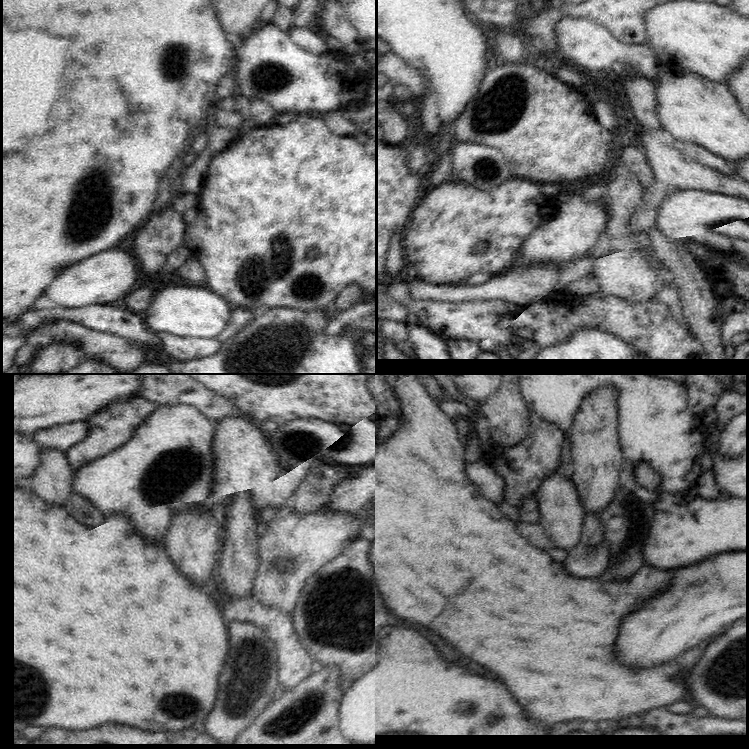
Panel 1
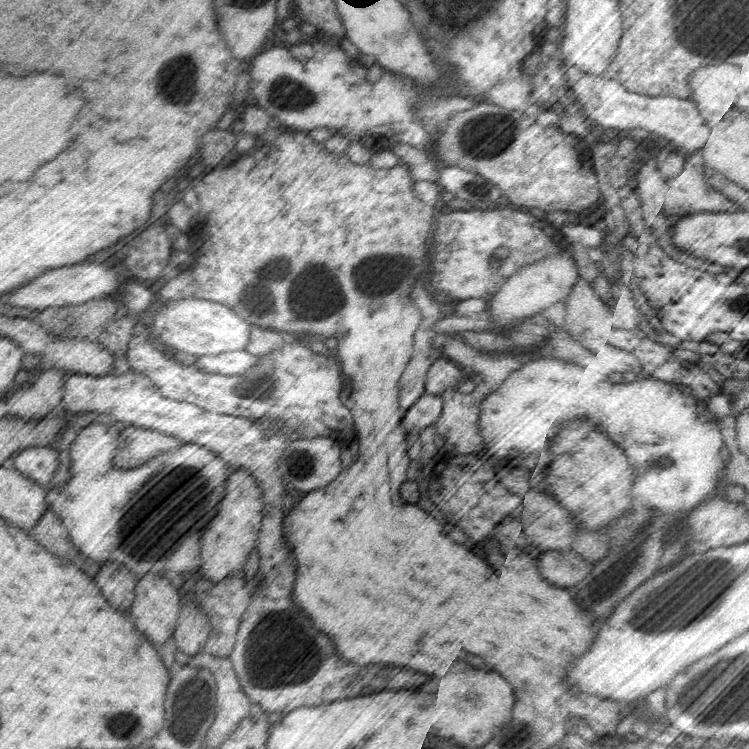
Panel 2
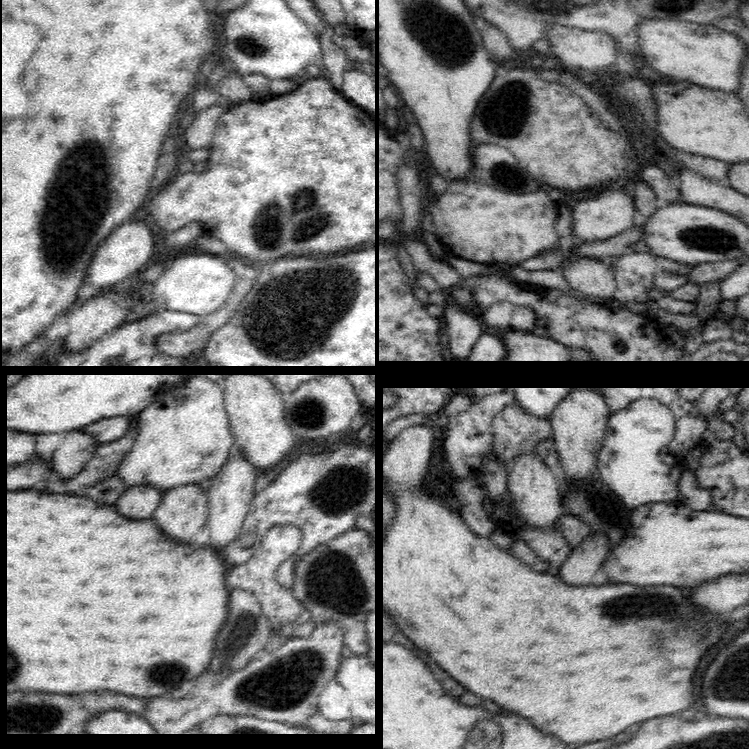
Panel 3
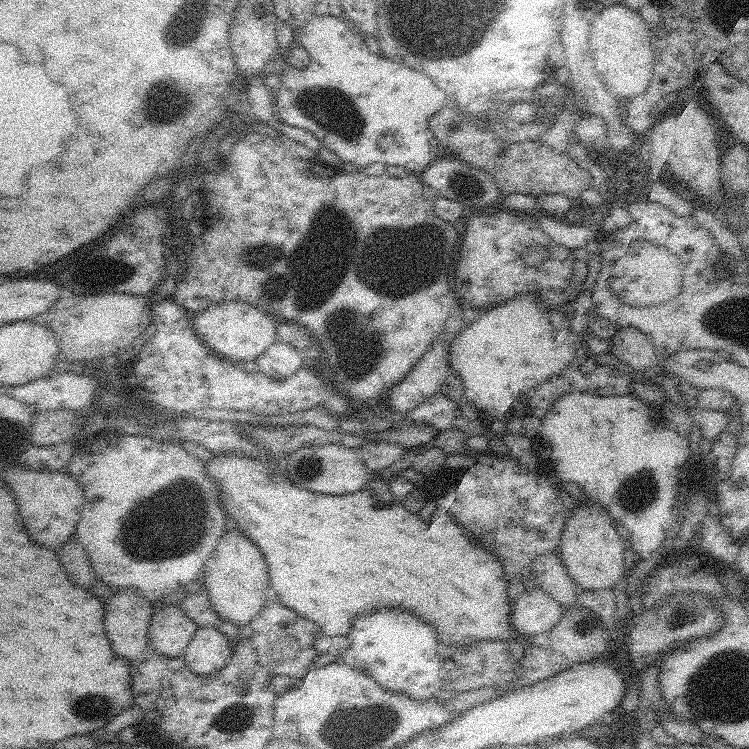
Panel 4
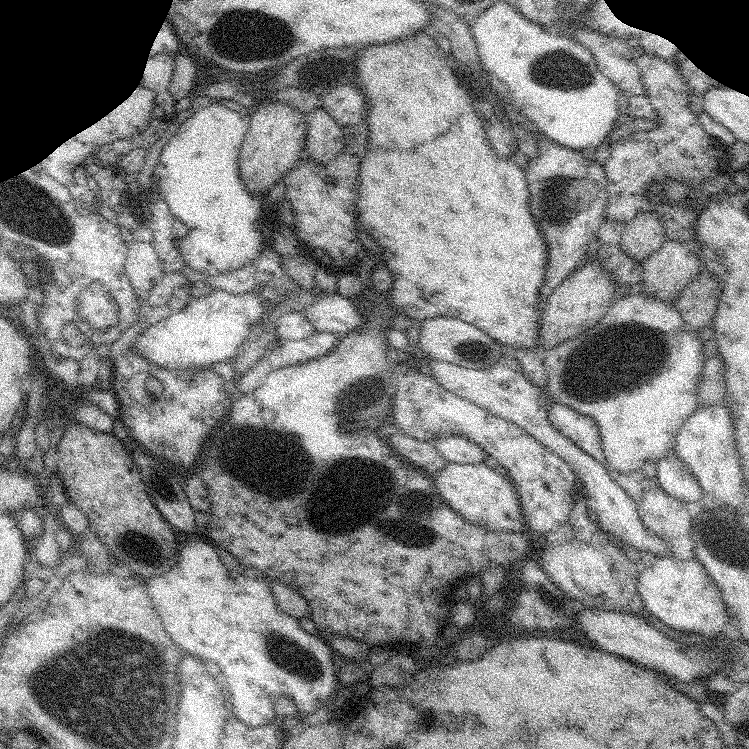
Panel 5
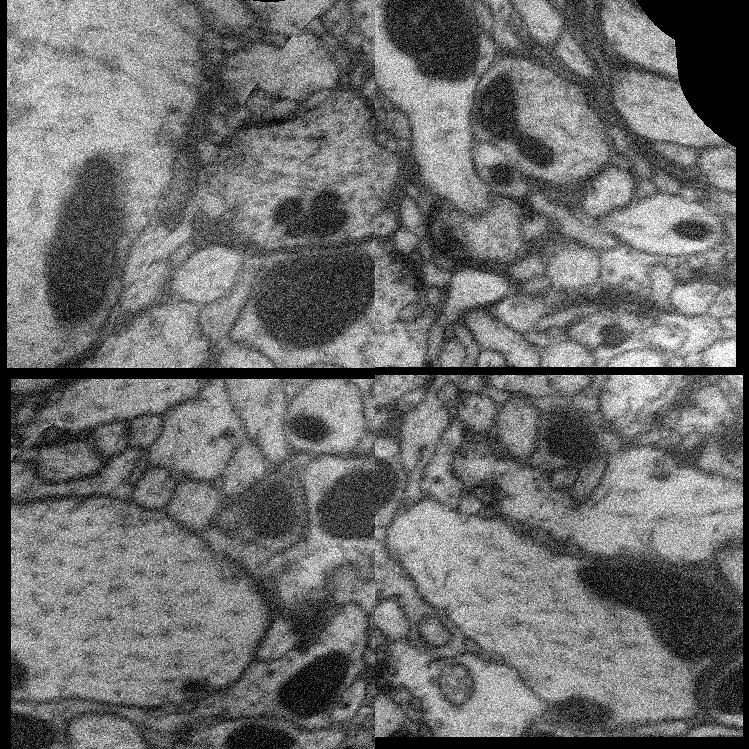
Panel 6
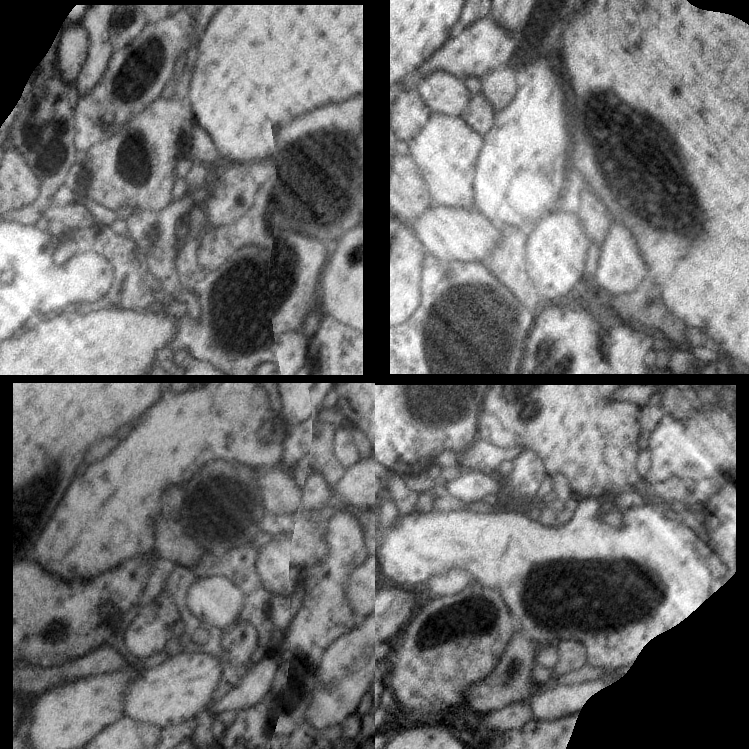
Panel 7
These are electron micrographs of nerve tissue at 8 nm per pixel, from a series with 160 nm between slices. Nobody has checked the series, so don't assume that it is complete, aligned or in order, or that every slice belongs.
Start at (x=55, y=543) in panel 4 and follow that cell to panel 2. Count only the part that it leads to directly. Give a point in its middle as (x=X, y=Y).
(x=16, y=499)

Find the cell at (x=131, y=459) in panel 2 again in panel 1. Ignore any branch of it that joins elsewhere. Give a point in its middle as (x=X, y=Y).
(x=113, y=425)

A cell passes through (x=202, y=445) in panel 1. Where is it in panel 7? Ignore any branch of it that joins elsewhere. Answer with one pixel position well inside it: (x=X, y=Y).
(x=445, y=150)

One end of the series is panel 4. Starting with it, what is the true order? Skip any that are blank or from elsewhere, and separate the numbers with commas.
4, 5, 2, 1, 3, 6, 7

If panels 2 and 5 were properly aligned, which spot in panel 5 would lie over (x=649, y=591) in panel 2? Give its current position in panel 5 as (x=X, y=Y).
(x=270, y=62)

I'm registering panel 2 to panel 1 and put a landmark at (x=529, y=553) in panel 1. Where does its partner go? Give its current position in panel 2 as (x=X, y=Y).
(x=490, y=571)

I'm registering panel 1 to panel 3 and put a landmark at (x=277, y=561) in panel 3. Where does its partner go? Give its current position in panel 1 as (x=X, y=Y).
(x=290, y=587)

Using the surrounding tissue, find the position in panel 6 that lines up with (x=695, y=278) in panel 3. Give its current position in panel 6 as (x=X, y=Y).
(x=690, y=267)

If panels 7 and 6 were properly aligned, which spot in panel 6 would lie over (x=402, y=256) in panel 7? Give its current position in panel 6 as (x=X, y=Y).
(x=301, y=406)

